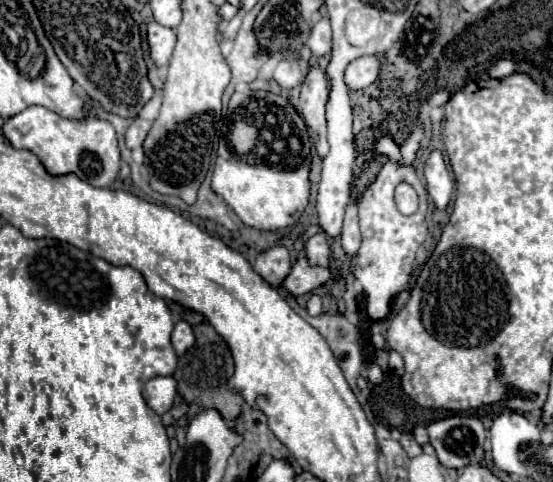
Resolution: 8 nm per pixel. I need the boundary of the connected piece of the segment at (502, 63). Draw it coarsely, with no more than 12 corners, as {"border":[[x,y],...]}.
{"border":[[500,59],[488,69],[498,79],[514,73],[514,63]]}

